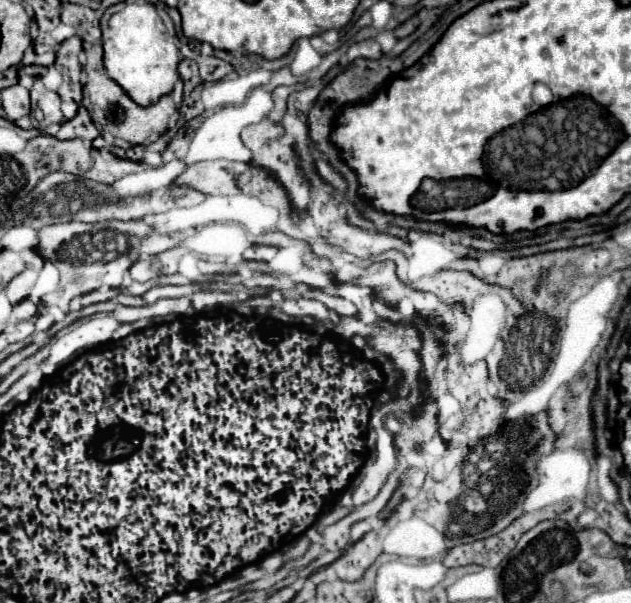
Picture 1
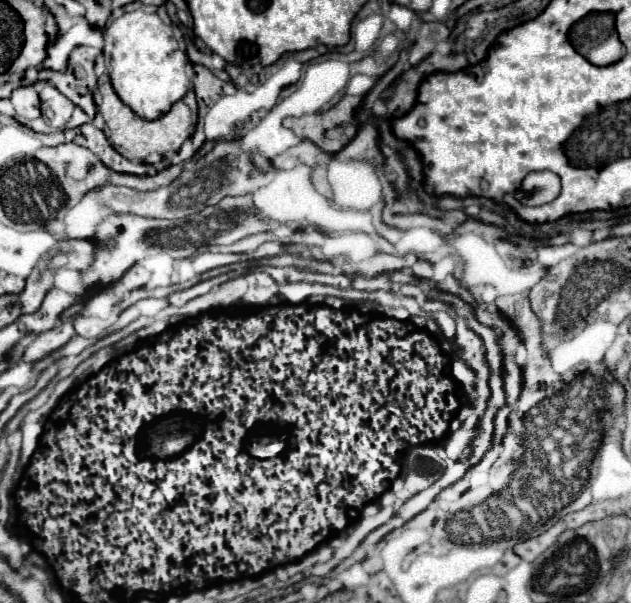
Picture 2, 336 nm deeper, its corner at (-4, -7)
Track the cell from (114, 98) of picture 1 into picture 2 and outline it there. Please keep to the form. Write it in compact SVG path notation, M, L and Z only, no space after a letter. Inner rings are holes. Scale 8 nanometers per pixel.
M106 74L100 76L98 86L100 86L100 94L102 94L102 104L98 106L98 110L100 110L100 114L104 116L104 122L106 122L108 130L112 132L110 140L112 140L114 146L124 148L124 150L130 154L130 158L134 158L134 160L144 160L144 158L146 158L148 154L152 154L152 152L166 154L166 152L178 150L178 148L182 146L182 142L192 136L192 132L194 132L192 114L190 114L190 108L188 108L182 100L178 100L178 102L170 108L170 112L166 112L164 116L160 116L160 118L156 118L156 120L144 120L144 118L140 118L138 114L134 114L134 112L118 98L118 94L114 92L114 88L112 88L112 84L110 84L110 80L108 80Z

